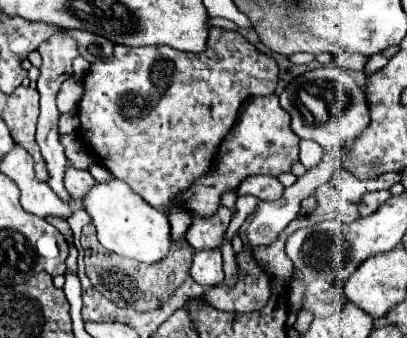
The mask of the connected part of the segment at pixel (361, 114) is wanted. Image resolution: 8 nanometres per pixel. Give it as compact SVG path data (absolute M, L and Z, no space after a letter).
M327 66L327 80L339 82L341 86L347 88L347 94L353 94L353 104L351 104L347 110L343 110L337 118L329 118L329 120L323 122L323 124L311 124L311 126L307 126L305 120L303 120L303 116L301 116L301 112L299 112L299 108L295 108L295 104L293 104L291 100L285 100L285 92L281 94L281 106L291 114L291 128L293 128L293 132L295 132L299 138L315 140L315 142L321 144L323 148L333 150L333 146L345 146L345 142L353 142L357 136L361 136L361 132L363 132L365 126L369 124L369 106L367 106L365 92L363 92L359 86L353 84L353 78L351 78L345 70Z

